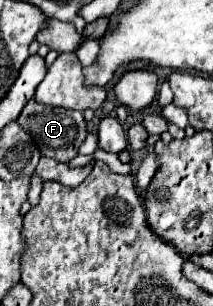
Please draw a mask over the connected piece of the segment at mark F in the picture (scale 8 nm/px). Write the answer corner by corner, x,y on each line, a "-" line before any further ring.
33,99
23,107
17,123
25,131
29,131
29,135
33,135
33,141
37,143
41,155
51,157
59,163
71,161
77,155
81,143
87,137
87,125
85,125
85,119
83,119
81,111
71,111
71,109
61,109
61,107
47,107
47,105
35,103

